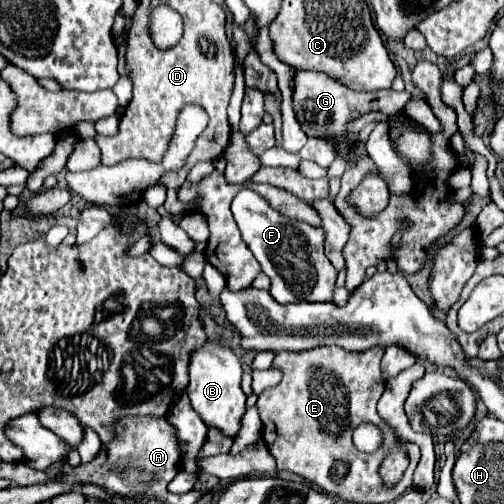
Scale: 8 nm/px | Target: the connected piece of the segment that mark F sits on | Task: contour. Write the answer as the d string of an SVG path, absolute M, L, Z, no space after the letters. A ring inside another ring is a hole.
M243 188L233 200L233 216L235 222L243 234L243 240L255 254L257 262L261 264L263 272L271 278L271 288L269 294L279 302L279 304L289 304L289 302L331 302L333 298L333 288L337 280L337 270L325 256L325 230L323 228L313 228L305 222L287 218L285 214L277 212L275 208L269 206L269 202L249 190ZM307 268L311 268L311 278L307 278ZM313 270L315 270L315 284L313 284Z

